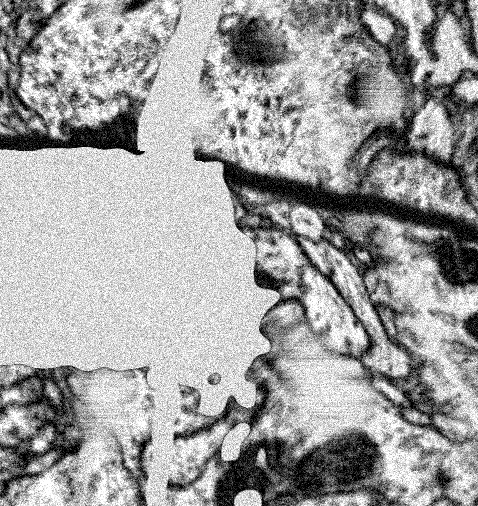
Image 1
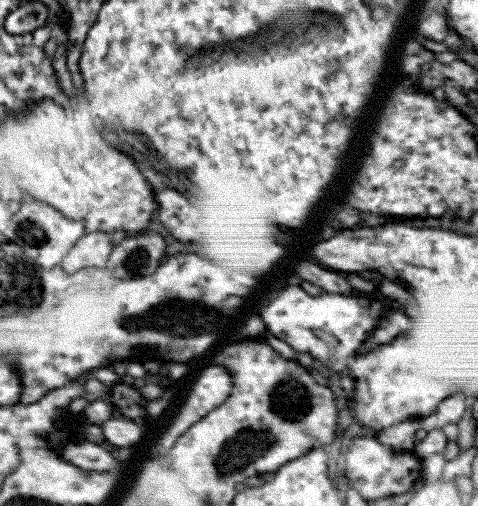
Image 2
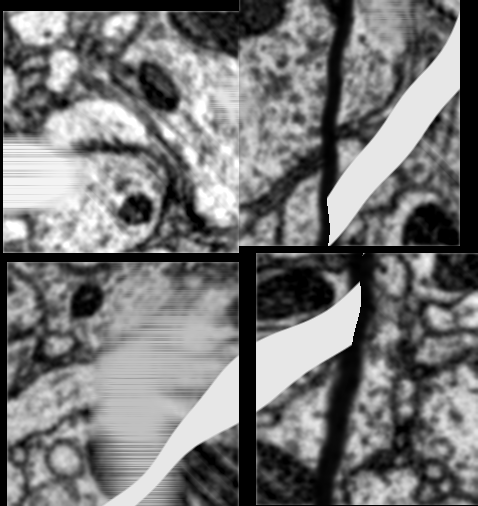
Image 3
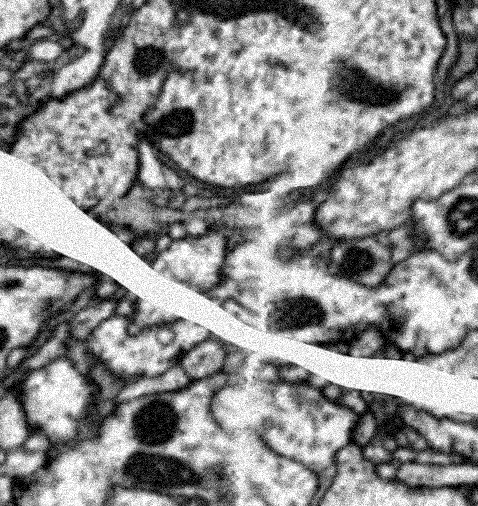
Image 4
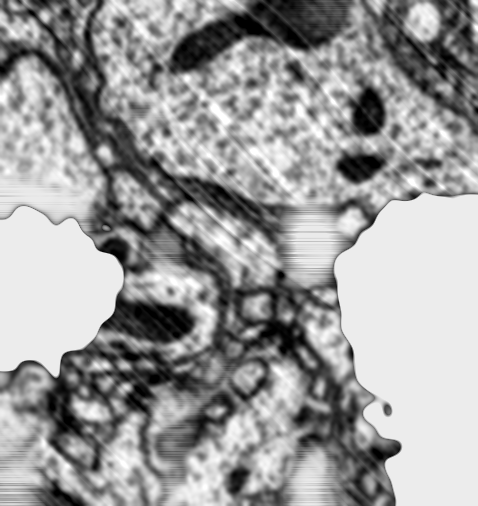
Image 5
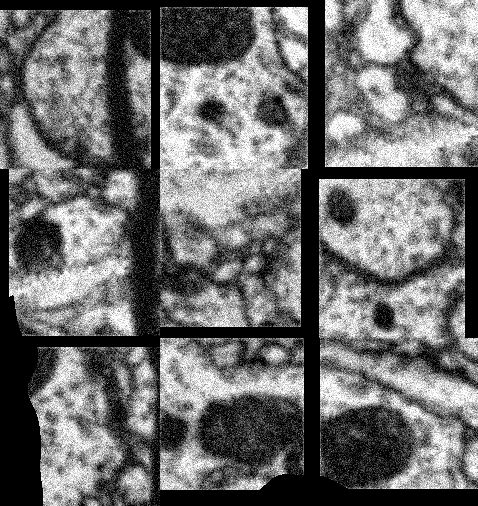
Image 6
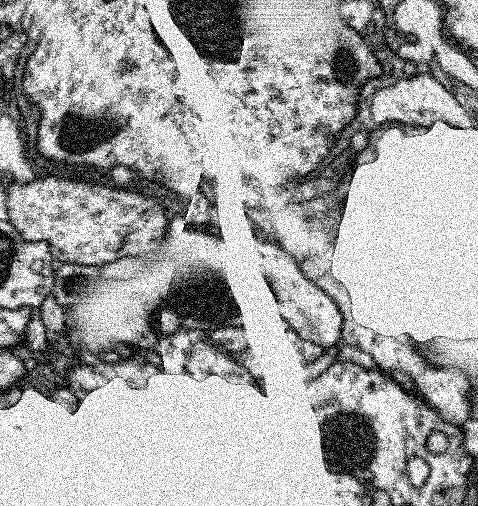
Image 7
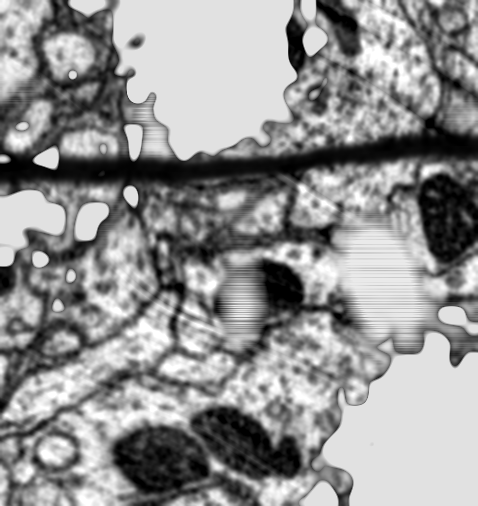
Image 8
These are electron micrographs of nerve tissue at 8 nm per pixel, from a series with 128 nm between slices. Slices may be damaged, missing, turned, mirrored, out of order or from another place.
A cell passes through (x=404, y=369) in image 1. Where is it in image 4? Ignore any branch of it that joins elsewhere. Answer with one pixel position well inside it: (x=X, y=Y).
(x=193, y=265)

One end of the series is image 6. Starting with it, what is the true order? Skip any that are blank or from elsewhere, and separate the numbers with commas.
6, 3, 8, 7, 1, 4, 2, 5

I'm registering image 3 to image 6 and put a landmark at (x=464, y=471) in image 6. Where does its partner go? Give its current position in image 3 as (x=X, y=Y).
(x=23, y=489)

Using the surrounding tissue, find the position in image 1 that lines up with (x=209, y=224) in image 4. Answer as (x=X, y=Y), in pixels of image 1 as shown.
(x=293, y=212)

